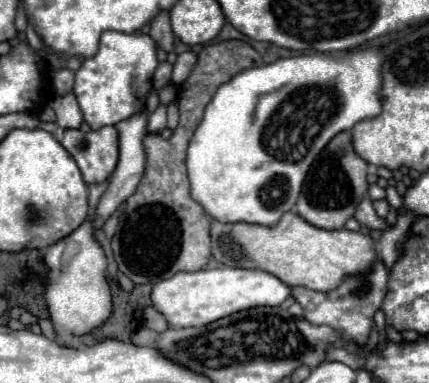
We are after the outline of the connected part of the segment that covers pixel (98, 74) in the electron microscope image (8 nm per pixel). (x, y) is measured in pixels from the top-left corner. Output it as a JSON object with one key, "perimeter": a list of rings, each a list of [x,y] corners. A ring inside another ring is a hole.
{"perimeter":[[[106,31],[100,39],[98,53],[82,61],[76,71],[74,97],[82,109],[84,121],[92,129],[100,129],[104,125],[116,125],[118,121],[130,117],[140,111],[144,105],[144,95],[150,89],[150,77],[158,67],[156,59],[156,43],[150,35],[126,35],[116,31]]]}

